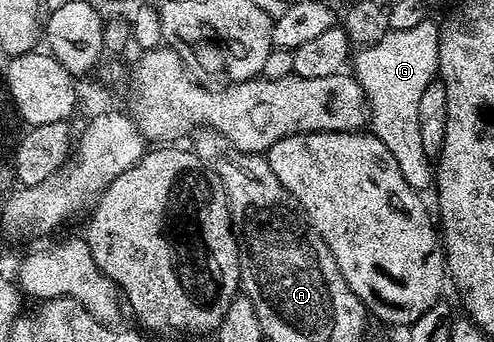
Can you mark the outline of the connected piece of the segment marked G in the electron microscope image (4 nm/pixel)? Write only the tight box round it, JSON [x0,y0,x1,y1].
[353,17,440,193]

